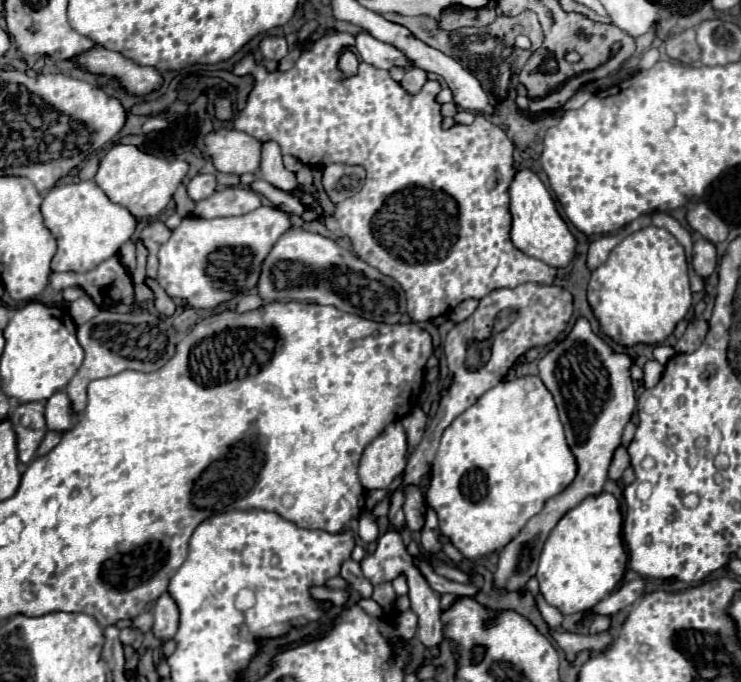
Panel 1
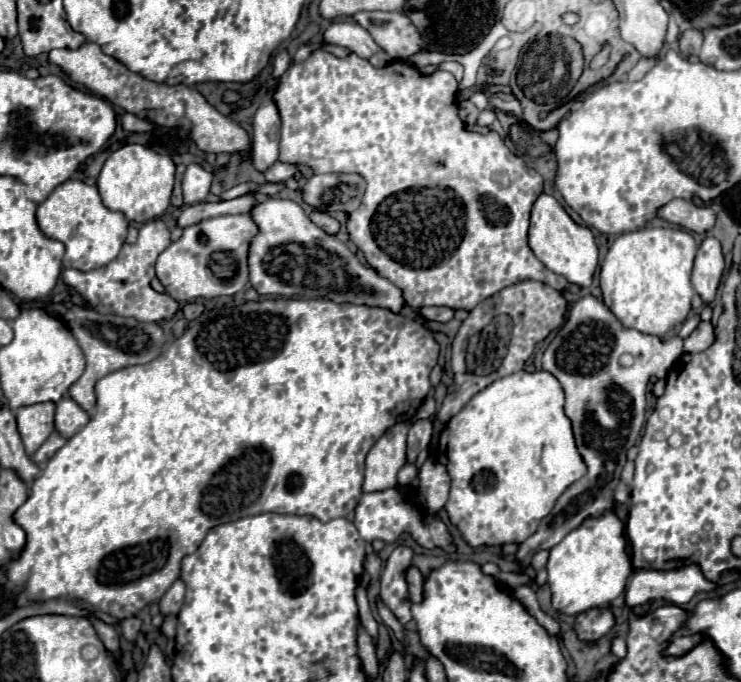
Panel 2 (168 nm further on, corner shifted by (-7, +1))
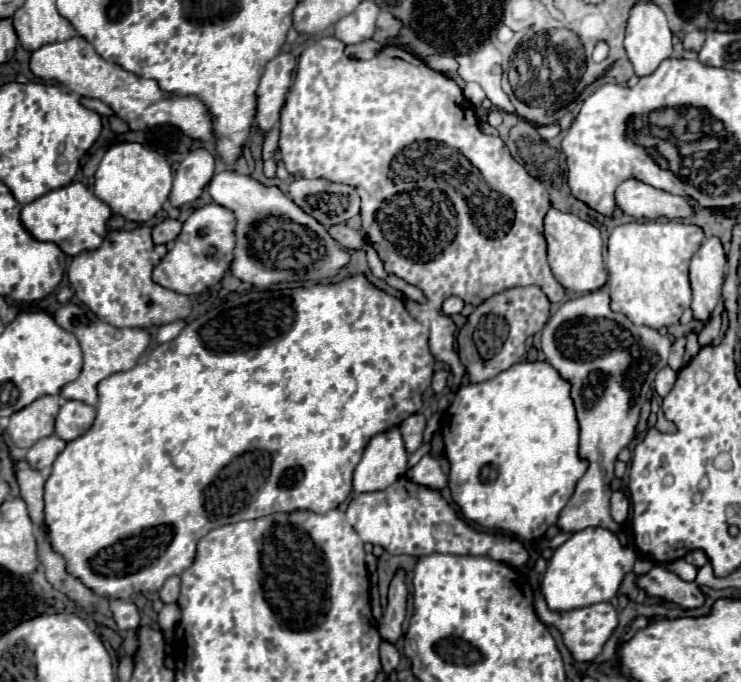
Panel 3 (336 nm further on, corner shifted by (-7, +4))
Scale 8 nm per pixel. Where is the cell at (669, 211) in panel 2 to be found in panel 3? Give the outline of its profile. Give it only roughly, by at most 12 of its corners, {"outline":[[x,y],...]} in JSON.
{"outline":[[635,178],[619,184],[615,204],[633,218],[685,218],[683,196]]}

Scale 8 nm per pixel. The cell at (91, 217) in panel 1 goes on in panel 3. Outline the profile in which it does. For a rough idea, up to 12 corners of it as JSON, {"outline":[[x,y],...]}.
{"outline":[[81,182],[21,210],[69,256],[101,246],[111,208]]}

